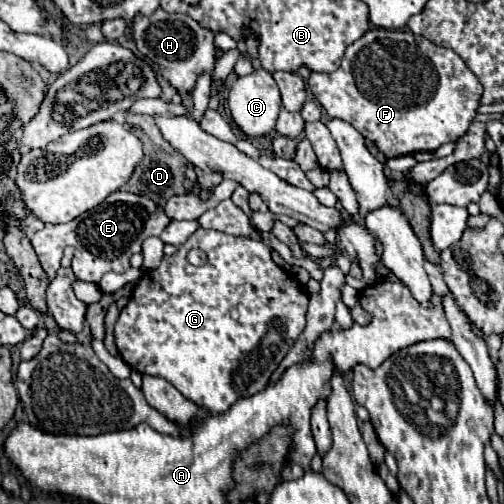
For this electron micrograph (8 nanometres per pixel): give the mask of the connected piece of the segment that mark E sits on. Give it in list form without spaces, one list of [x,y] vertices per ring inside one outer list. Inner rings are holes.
[[[114,191],[98,207],[72,219],[70,223],[64,223],[64,225],[48,223],[42,231],[36,231],[32,235],[32,247],[42,263],[42,269],[52,279],[60,267],[64,247],[74,245],[76,253],[72,259],[72,269],[74,269],[76,279],[88,281],[88,283],[100,283],[106,271],[114,271],[114,273],[128,271],[130,255],[142,253],[144,239],[158,237],[170,221],[172,219],[164,215],[164,209],[156,205],[152,199],[144,195],[136,195],[136,193]],[[80,225],[86,225],[86,227],[80,227]]]

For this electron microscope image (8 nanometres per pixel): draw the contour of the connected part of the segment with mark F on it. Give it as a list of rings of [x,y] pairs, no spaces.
[[[408,29],[366,31],[346,49],[342,65],[334,73],[312,71],[308,85],[330,117],[350,123],[366,139],[374,141],[388,159],[416,151],[436,151],[440,145],[462,137],[476,117],[476,109],[480,105],[478,99],[483,91],[480,81],[454,51],[438,47],[424,37],[414,37]]]

